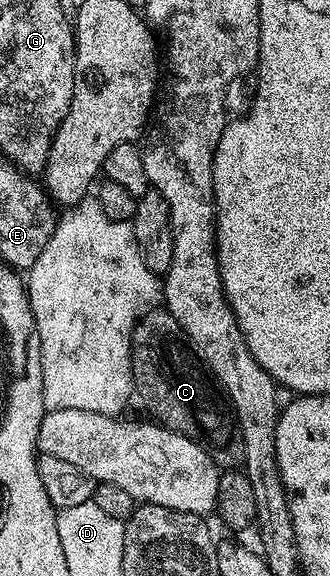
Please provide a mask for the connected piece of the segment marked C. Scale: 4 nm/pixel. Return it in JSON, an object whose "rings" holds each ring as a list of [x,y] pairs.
{"rings":[[[155,309],[142,316],[134,327],[130,338],[130,364],[132,365],[132,377],[134,378],[134,391],[142,398],[142,403],[151,411],[153,418],[161,426],[169,431],[180,433],[188,437],[219,469],[238,469],[244,461],[244,437],[238,428],[238,418],[234,415],[234,408],[226,397],[226,392],[218,386],[213,375],[206,370],[198,354],[191,351],[186,334],[180,329],[180,325],[165,309]]]}

